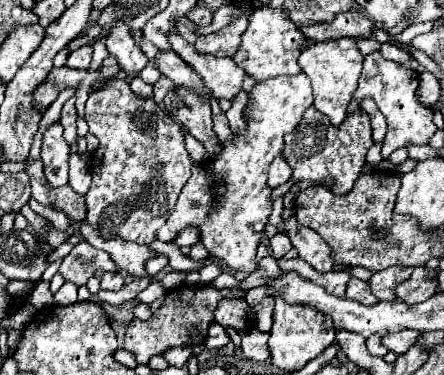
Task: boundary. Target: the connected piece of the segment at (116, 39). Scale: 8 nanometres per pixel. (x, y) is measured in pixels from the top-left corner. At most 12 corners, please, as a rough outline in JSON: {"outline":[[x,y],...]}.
{"outline":[[123,17],[103,39],[127,79],[139,75],[147,57]]}

